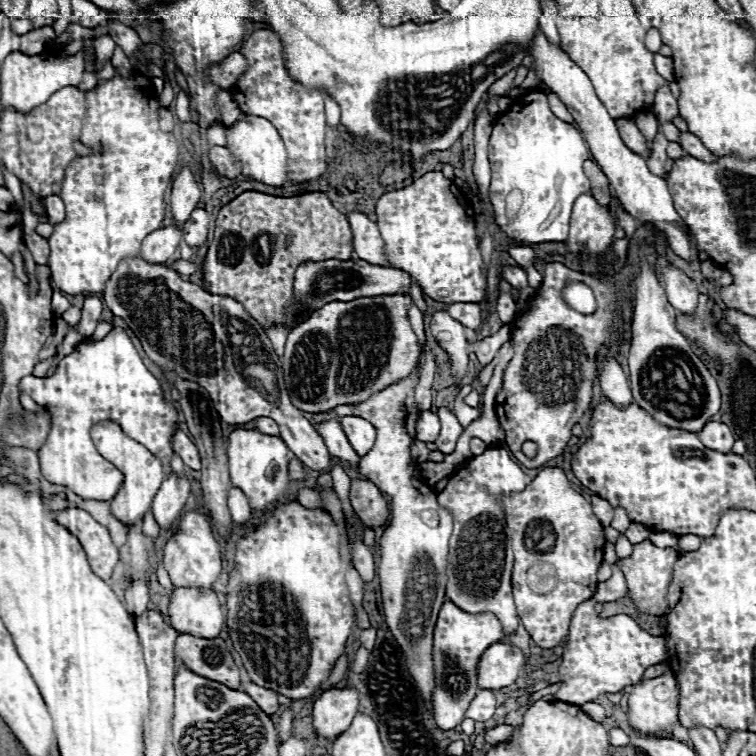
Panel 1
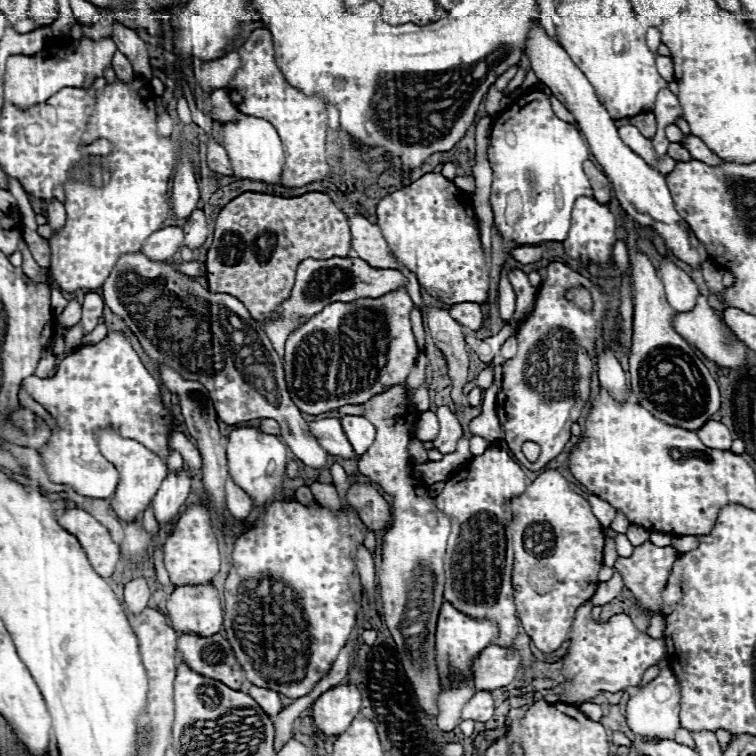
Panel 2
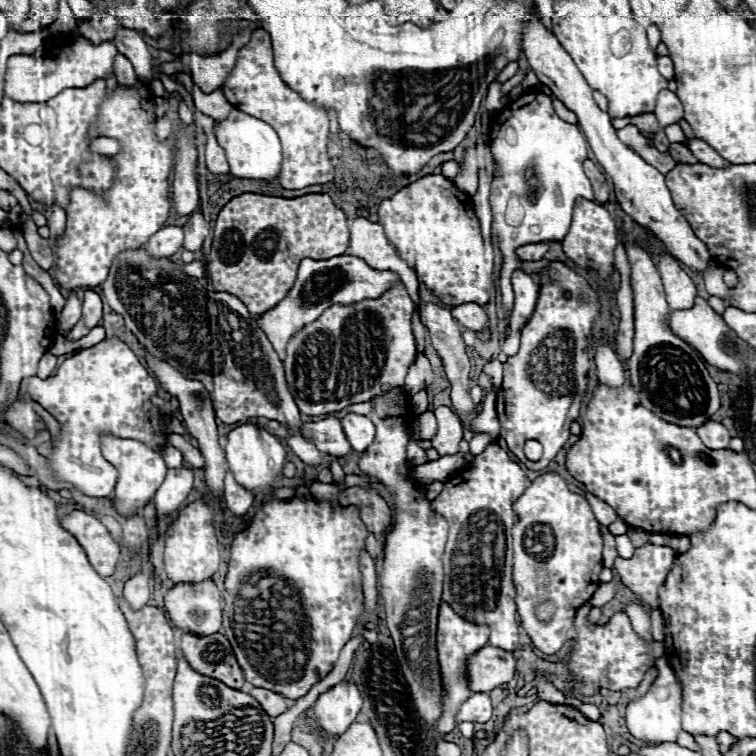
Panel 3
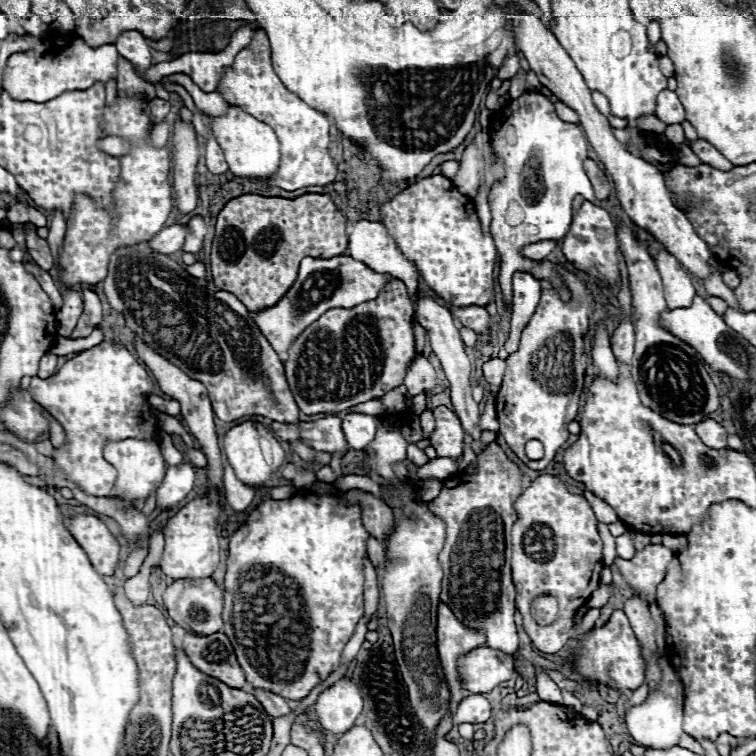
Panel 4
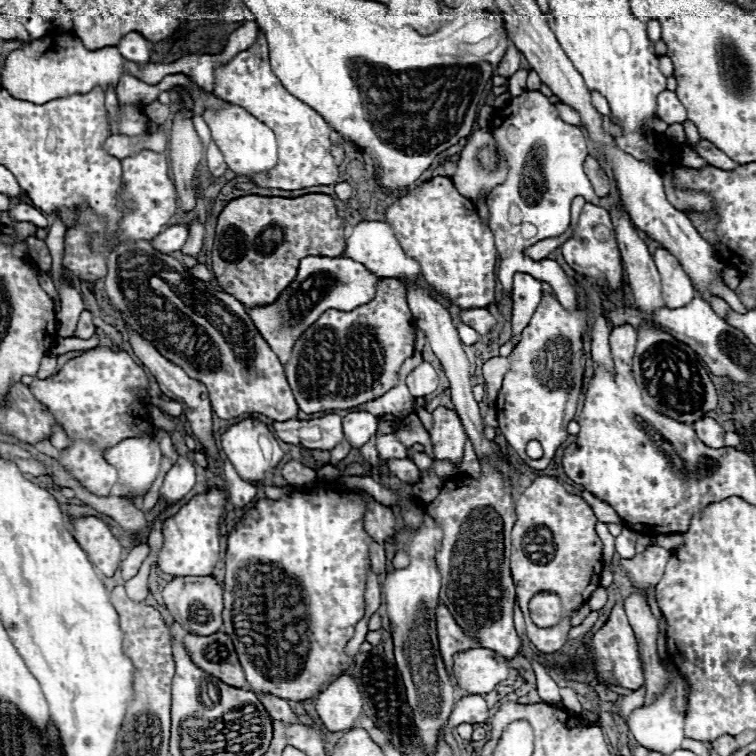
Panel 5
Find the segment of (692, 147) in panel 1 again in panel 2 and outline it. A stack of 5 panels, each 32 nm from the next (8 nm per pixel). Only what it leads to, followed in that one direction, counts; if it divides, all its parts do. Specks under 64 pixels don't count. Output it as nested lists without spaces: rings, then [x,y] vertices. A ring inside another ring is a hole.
[[[688,134],[688,136],[684,136],[682,138],[682,142],[680,142],[690,154],[692,154],[692,158],[696,158],[696,160],[704,160],[706,164],[720,164],[720,158],[698,138],[698,136],[692,136],[692,134]]]

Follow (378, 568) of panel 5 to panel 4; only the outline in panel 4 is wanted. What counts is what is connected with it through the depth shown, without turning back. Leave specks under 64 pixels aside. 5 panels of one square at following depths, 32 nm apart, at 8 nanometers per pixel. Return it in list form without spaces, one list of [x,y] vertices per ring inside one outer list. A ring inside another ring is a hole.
[[[370,536],[366,544],[368,544],[368,556],[370,556],[372,564],[374,564],[374,566],[380,566],[380,564],[384,562],[384,556],[386,556],[386,552],[384,552],[384,550],[386,550],[386,546],[384,546],[384,544],[380,544],[374,536]]]

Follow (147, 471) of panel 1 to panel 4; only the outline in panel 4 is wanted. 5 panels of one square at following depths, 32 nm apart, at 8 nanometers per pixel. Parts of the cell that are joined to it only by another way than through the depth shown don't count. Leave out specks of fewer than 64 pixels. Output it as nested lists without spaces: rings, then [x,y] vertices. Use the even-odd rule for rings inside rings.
[[[126,438],[126,440],[116,440],[116,442],[106,442],[104,458],[118,470],[116,498],[122,500],[124,508],[140,508],[144,504],[144,500],[154,492],[156,484],[160,484],[166,474],[160,448],[152,442],[146,442],[146,440]]]

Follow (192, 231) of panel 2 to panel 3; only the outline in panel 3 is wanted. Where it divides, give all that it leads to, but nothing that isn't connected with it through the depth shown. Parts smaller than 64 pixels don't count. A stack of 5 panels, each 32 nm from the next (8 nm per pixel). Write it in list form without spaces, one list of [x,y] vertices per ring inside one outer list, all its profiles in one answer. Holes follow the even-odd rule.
[[[194,212],[190,216],[190,220],[184,224],[184,234],[186,234],[186,240],[184,240],[184,248],[186,250],[200,250],[202,248],[202,242],[208,234],[208,228],[206,228],[206,220],[202,216],[202,212]]]

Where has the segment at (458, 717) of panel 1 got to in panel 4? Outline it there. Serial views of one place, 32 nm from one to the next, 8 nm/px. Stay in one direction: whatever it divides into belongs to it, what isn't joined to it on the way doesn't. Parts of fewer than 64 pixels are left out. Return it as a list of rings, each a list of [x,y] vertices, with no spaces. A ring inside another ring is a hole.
[[[440,604],[438,606],[438,654],[440,654],[440,664],[444,668],[444,676],[448,680],[448,688],[450,688],[450,704],[448,704],[448,716],[444,716],[444,720],[440,720],[440,724],[436,728],[438,736],[446,736],[452,730],[452,726],[454,726],[452,714],[456,710],[456,704],[460,704],[460,700],[470,696],[470,692],[464,688],[460,674],[458,674],[458,658],[476,650],[478,646],[484,646],[484,632],[476,632],[476,628],[468,628],[464,624],[460,624],[460,620],[456,620],[454,612],[446,604]]]

